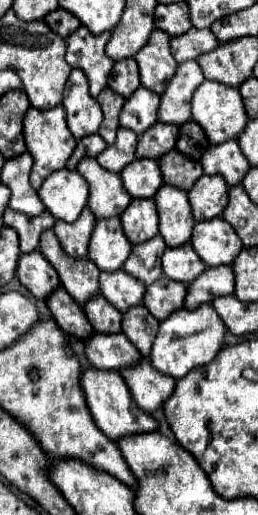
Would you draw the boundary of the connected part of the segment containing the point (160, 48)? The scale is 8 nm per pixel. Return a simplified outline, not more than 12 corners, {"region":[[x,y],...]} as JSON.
{"region":[[154,30],[134,56],[144,88],[162,94],[176,72],[170,36]]}

